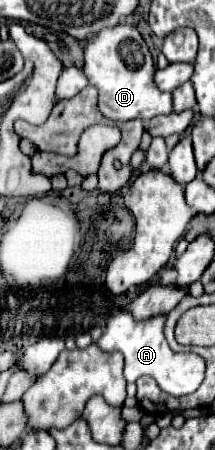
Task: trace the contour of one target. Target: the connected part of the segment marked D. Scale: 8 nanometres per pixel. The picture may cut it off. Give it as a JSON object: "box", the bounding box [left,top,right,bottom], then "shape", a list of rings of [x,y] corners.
{"box":[84,24,172,120],"shape":[[[132,24],[104,28],[94,38],[88,38],[88,44],[84,48],[84,72],[88,76],[88,82],[98,88],[100,112],[110,120],[150,120],[154,116],[172,112],[172,96],[154,88],[152,76],[156,72],[156,64],[144,38]]]}

